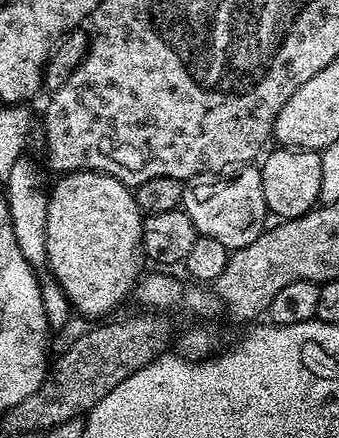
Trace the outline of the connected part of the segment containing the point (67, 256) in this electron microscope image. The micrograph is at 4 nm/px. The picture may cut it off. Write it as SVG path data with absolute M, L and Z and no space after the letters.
M78 170L76 174L65 174L58 179L55 187L50 187L48 200L48 240L46 265L64 296L77 315L84 314L91 320L103 320L111 314L127 297L132 297L141 277L139 265L144 265L143 219L135 195L123 183L110 174L97 174L94 170Z

